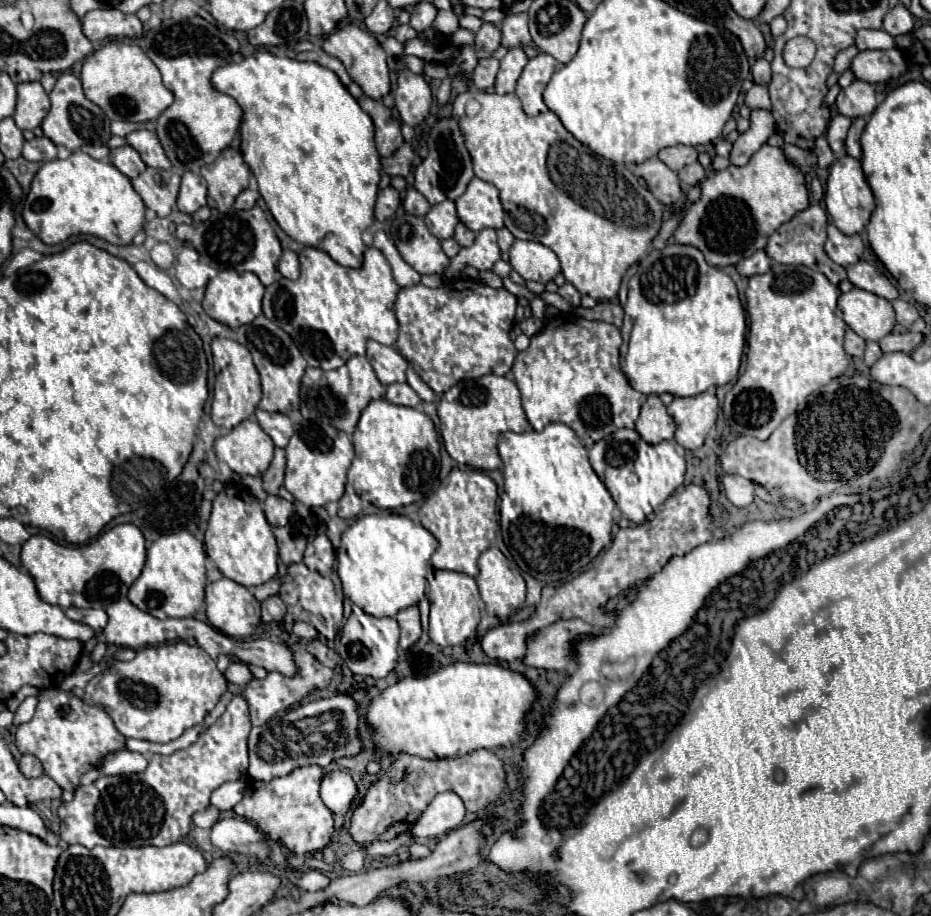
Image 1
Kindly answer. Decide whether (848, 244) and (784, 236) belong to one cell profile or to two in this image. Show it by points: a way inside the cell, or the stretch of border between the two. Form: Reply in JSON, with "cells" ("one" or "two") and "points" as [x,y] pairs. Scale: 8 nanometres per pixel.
{"cells":"two","points":[[829,222],[826,228],[825,253],[835,263],[846,268]]}

